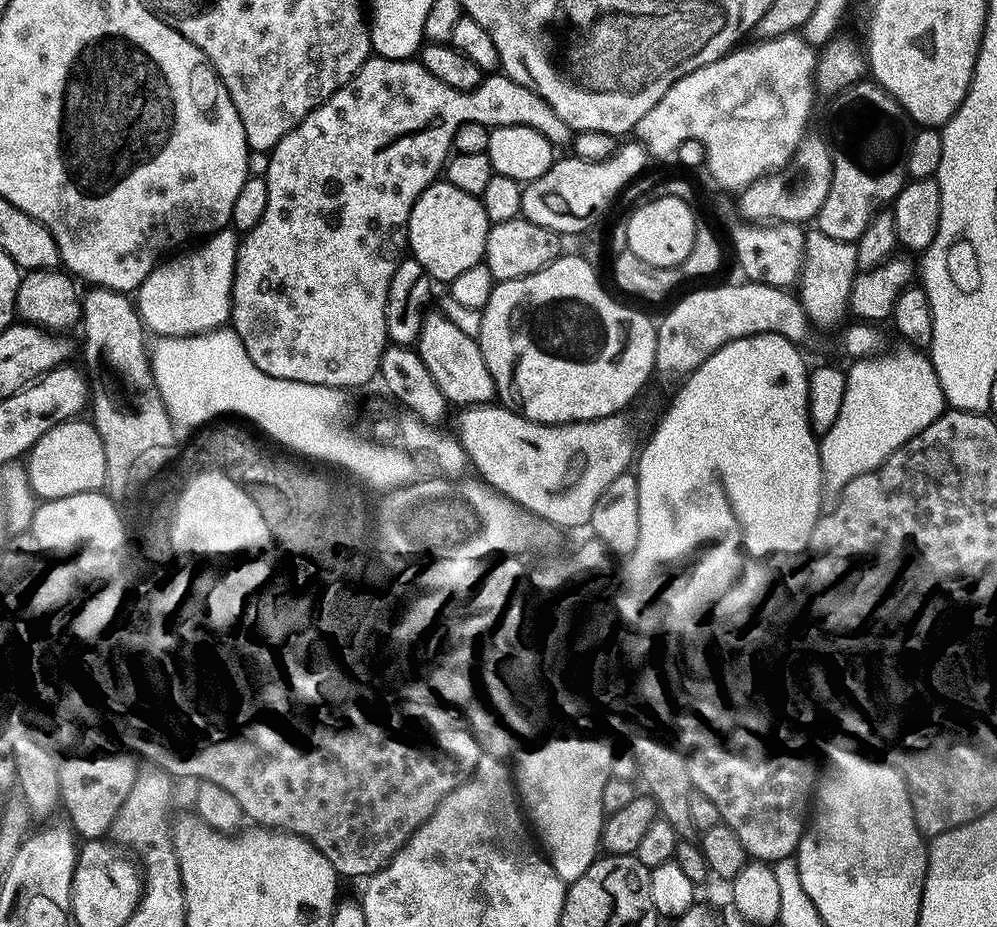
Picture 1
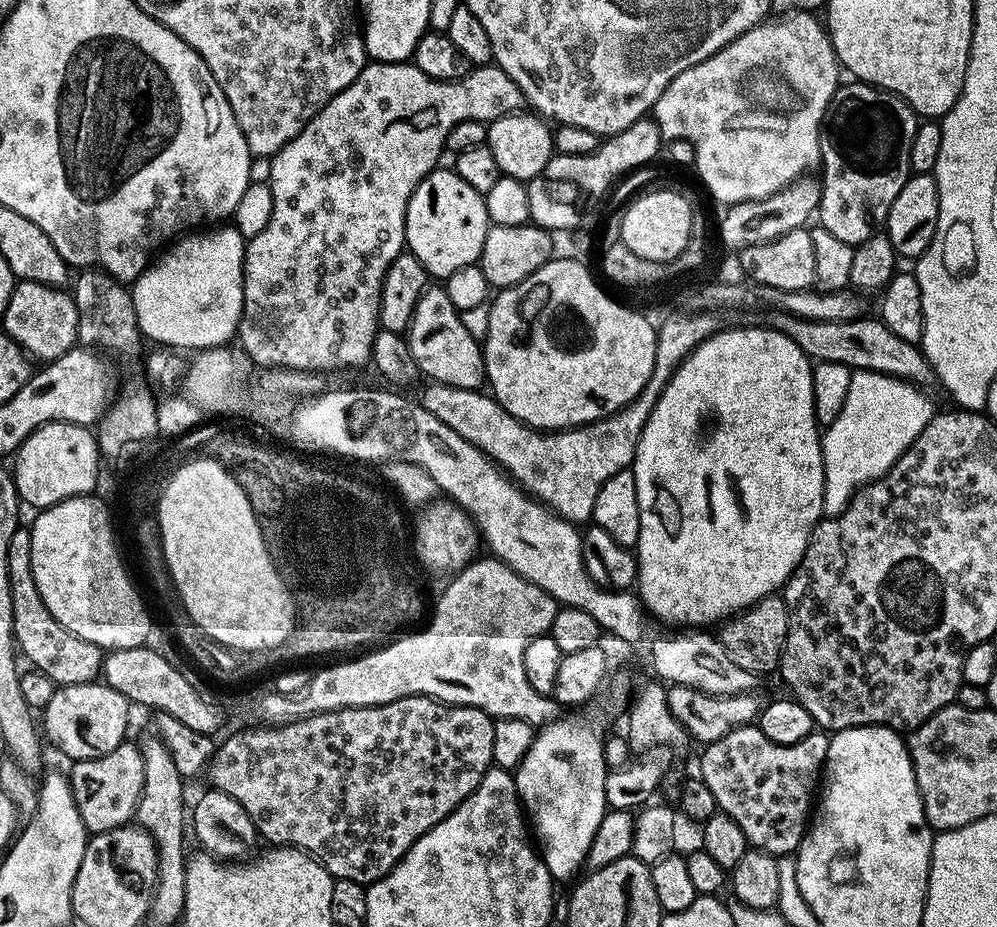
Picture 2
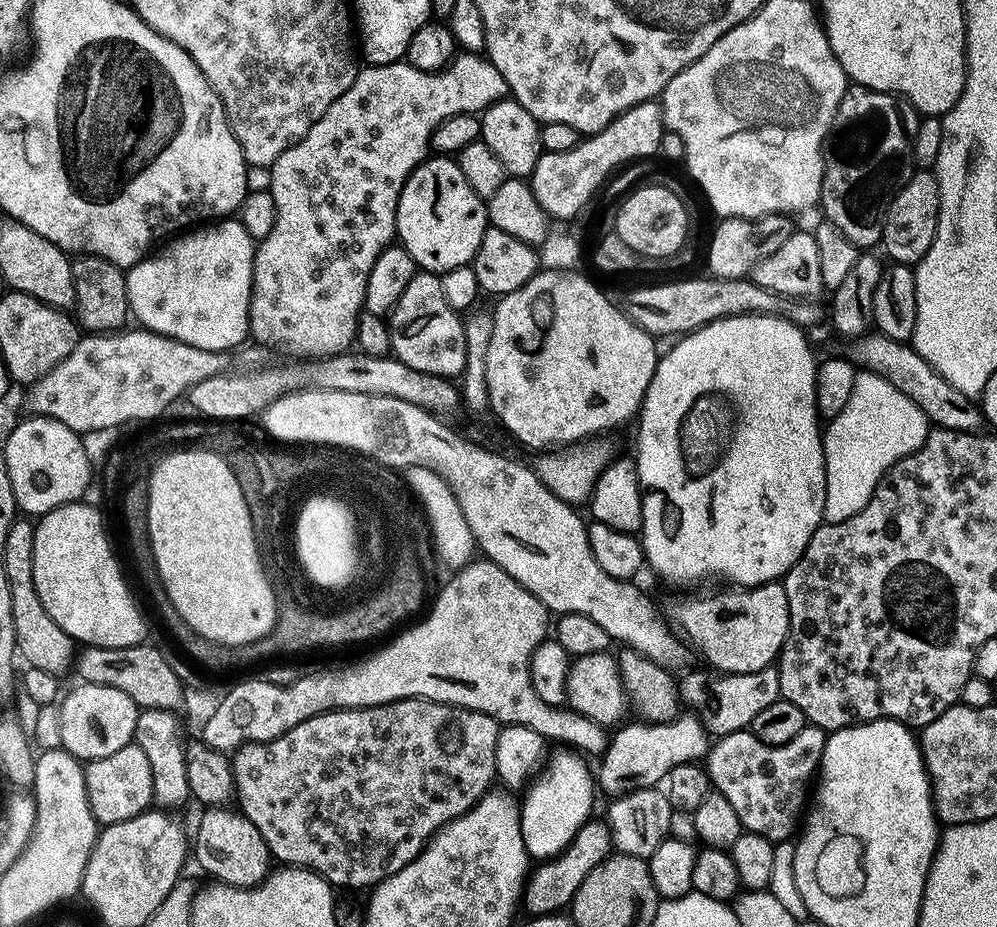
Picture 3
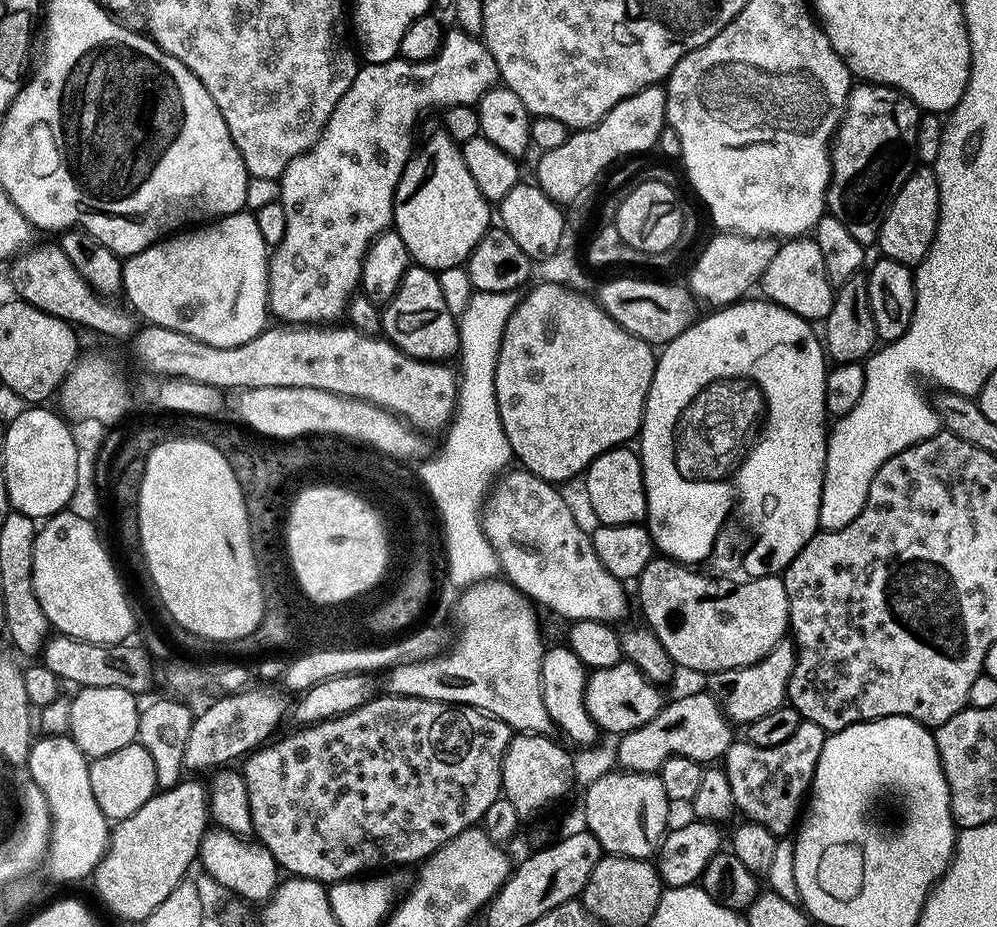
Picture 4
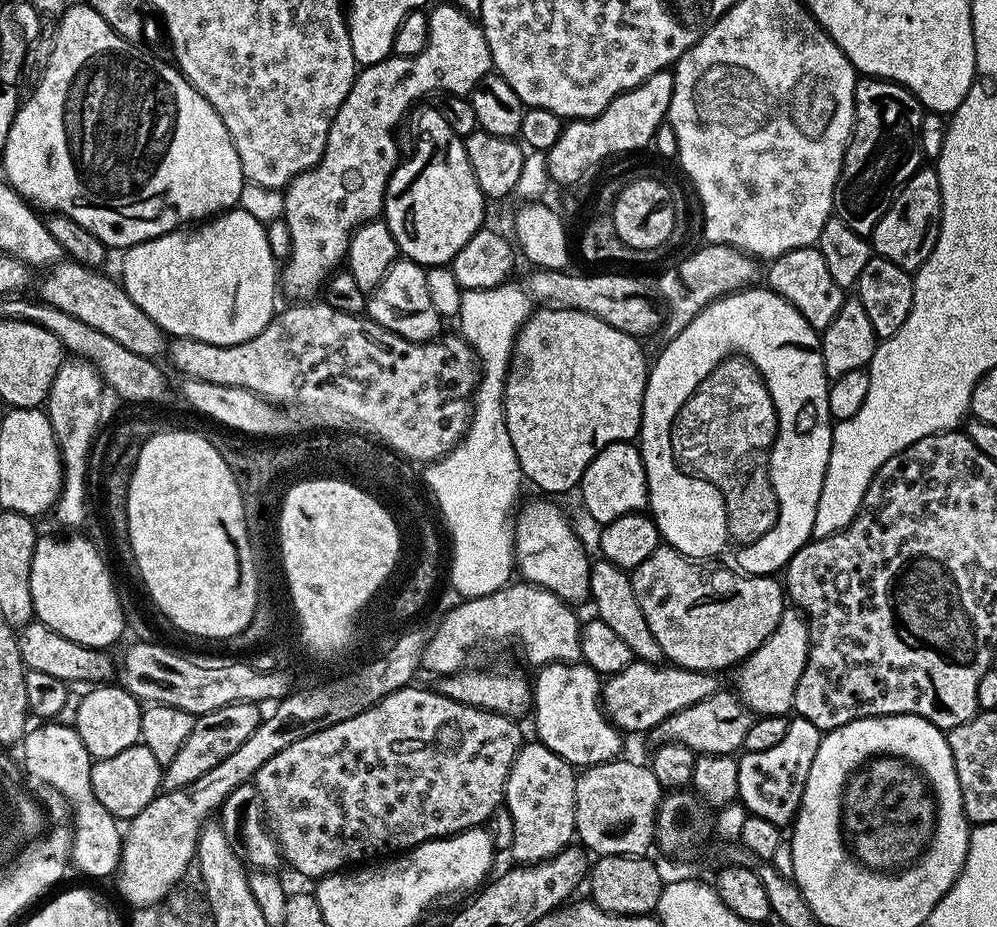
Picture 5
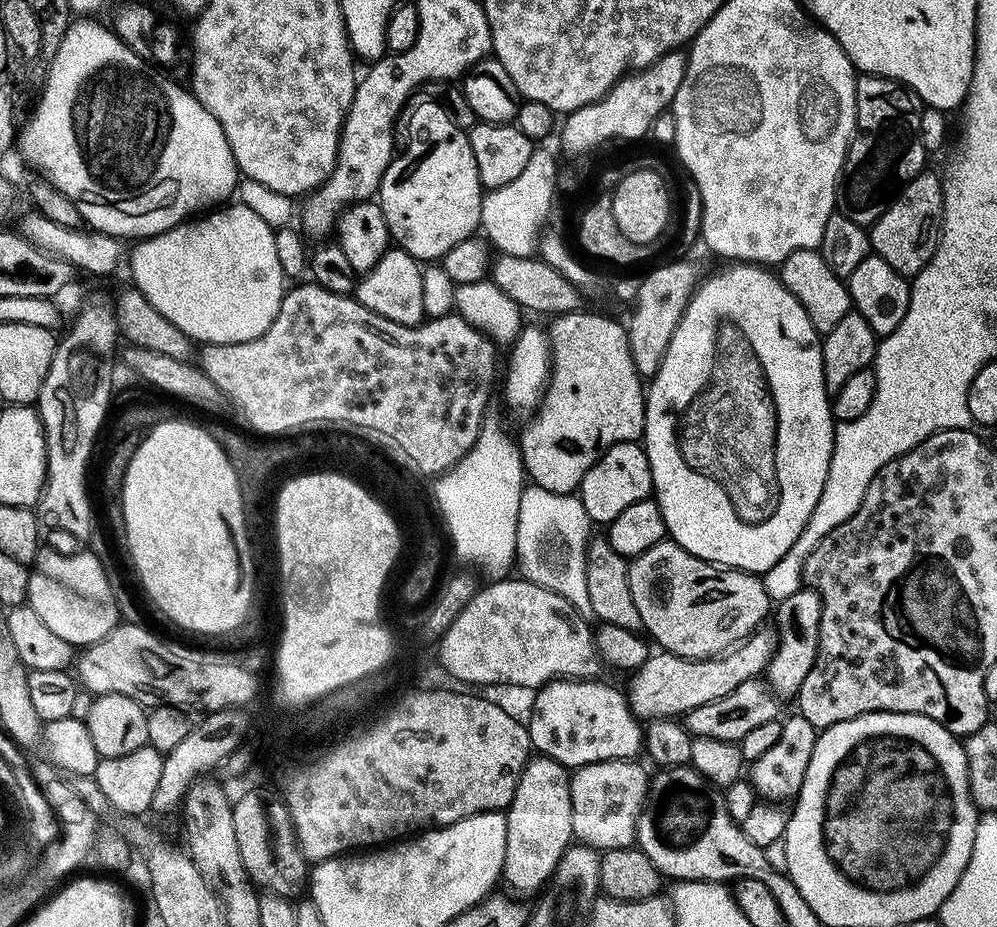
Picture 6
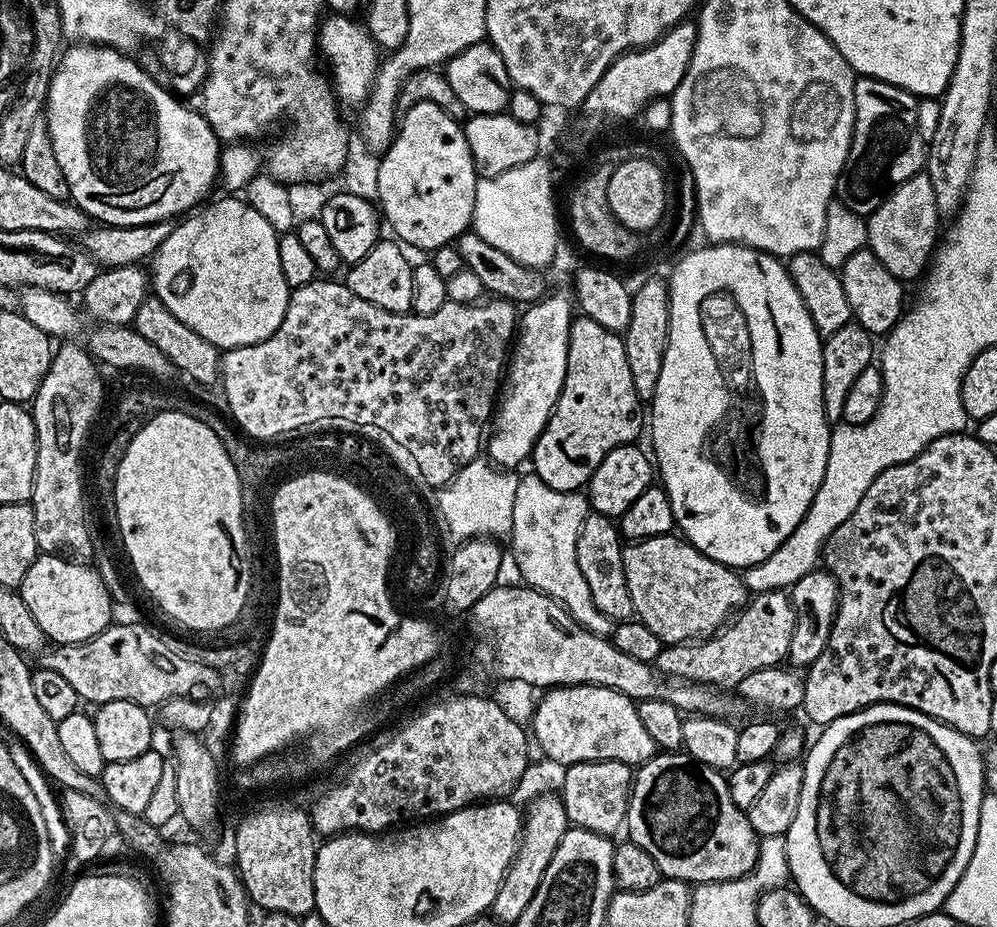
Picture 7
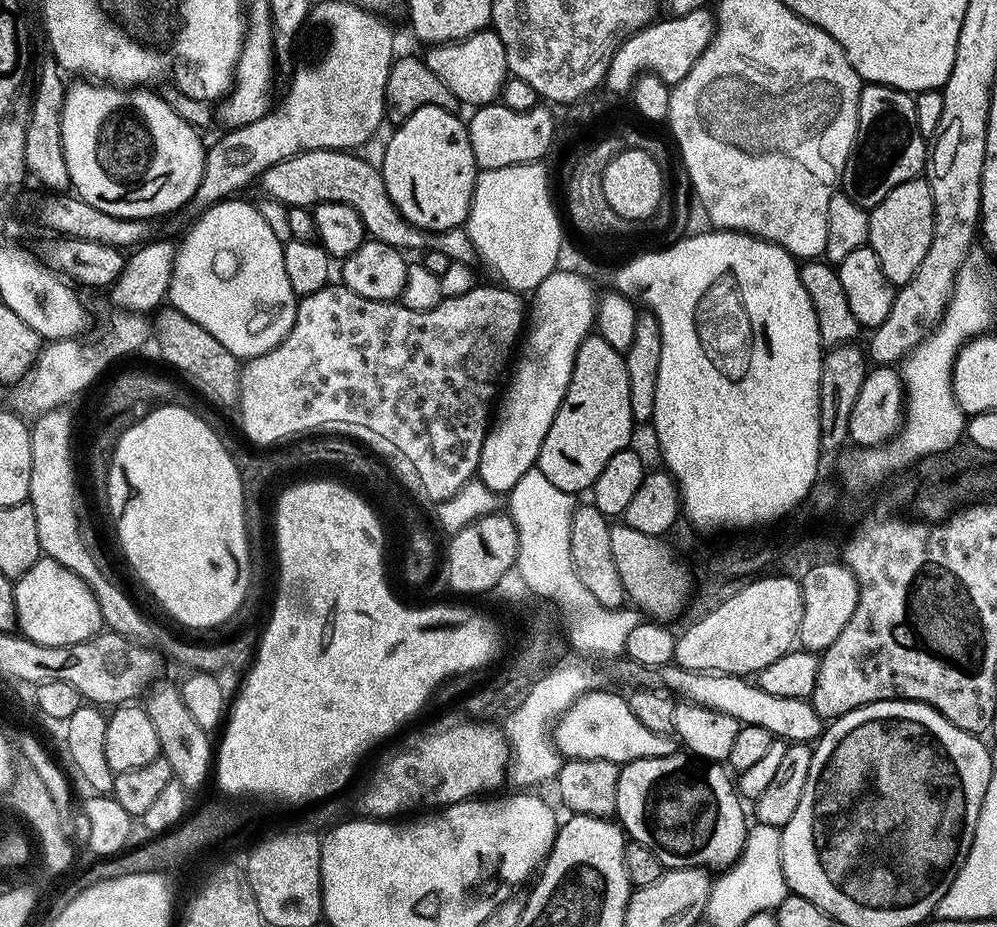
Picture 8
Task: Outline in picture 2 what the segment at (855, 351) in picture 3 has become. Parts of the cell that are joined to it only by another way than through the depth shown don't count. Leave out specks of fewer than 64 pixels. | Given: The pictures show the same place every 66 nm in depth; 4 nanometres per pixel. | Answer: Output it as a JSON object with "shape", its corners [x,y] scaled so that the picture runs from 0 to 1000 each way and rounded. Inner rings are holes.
{"shape":[[[781,334],[775,335],[773,341],[773,353],[792,364],[815,391],[841,391],[864,401],[884,401],[890,406],[900,406],[902,410],[910,410],[912,414],[920,416],[940,413],[939,401],[926,379],[920,372],[901,365],[901,360],[897,360],[897,356],[890,354],[882,343],[816,347]]]}

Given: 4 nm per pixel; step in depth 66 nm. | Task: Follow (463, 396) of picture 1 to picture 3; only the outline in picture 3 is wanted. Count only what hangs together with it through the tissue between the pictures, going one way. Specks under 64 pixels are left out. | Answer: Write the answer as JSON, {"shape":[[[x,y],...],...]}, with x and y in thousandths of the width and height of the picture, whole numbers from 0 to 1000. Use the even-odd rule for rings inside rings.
{"shape":[[[418,292],[417,298],[411,300],[411,309],[403,313],[403,321],[399,321],[387,346],[392,355],[392,379],[396,387],[427,403],[446,408],[464,407],[469,395],[465,345],[462,338],[447,326],[447,316],[438,294]]]}

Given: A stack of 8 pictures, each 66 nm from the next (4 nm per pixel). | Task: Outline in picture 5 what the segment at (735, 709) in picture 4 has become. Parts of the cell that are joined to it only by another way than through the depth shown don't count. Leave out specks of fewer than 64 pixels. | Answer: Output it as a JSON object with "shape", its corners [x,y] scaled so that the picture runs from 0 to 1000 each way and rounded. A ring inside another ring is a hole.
{"shape":[[[797,654],[787,655],[784,667],[780,667],[780,675],[737,722],[738,739],[736,745],[742,756],[759,773],[790,772],[795,767],[796,744],[800,744],[800,731],[804,731],[804,723],[808,723],[808,710],[812,701],[812,680],[806,661]]]}

